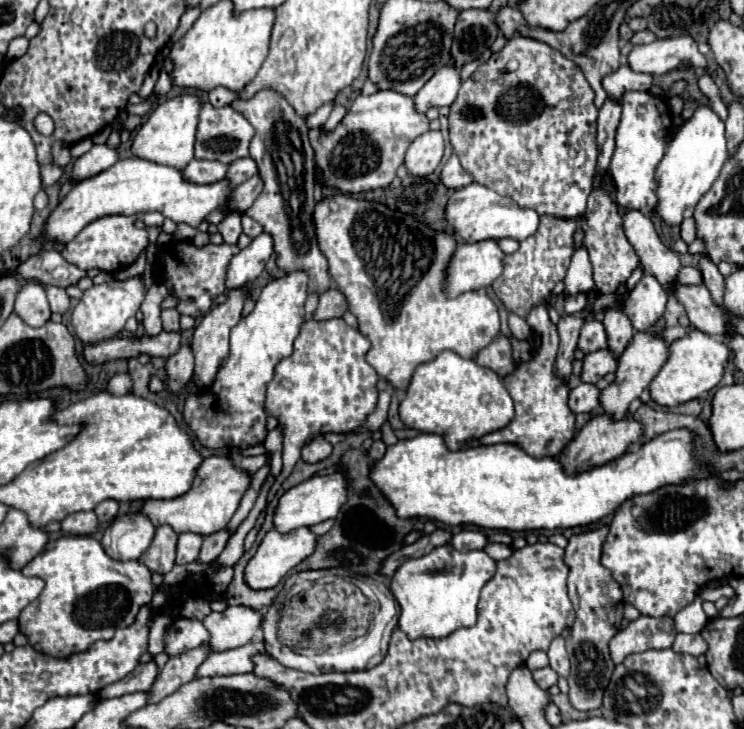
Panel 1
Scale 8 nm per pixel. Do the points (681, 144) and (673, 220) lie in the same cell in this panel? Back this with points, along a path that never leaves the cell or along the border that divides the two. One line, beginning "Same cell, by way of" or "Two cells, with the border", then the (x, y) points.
Same cell, by way of (686, 184)

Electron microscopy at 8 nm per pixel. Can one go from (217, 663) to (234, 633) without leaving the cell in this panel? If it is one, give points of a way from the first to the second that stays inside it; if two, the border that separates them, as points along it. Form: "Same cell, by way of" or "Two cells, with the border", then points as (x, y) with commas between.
Two cells, with the border (213, 651), (219, 652), (222, 650), (238, 648), (238, 646), (244, 646), (244, 644), (248, 644), (248, 642), (251, 642), (253, 639), (258, 637)

